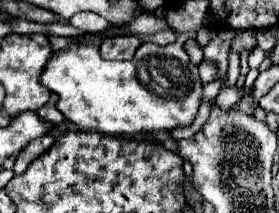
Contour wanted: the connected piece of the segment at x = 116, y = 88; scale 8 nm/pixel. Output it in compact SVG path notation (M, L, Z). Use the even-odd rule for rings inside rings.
M180 34L178 40L168 46L144 42L136 50L136 56L128 62L102 60L98 46L94 44L70 46L64 52L54 54L52 60L48 60L44 74L40 76L40 82L60 96L58 110L80 130L92 130L116 138L136 138L152 136L154 132L170 132L178 126L192 126L202 104L202 80L198 76L198 66L188 58L188 54L182 48L186 38L188 36Z

